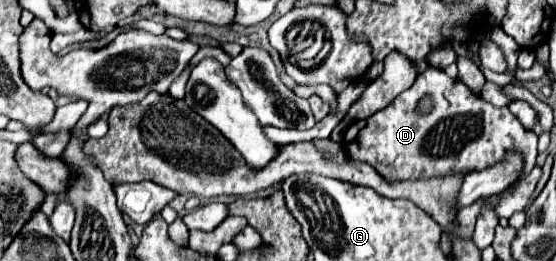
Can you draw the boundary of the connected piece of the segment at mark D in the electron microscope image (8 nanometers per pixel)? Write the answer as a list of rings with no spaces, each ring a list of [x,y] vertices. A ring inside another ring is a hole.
[[[429,67],[389,107],[355,121],[343,135],[343,147],[349,155],[369,155],[369,163],[387,181],[405,181],[443,177],[465,169],[487,169],[499,163],[511,149],[523,153],[525,173],[529,173],[537,157],[537,135],[527,133],[507,107],[493,107],[459,79],[451,79],[441,69]],[[423,97],[429,97],[433,103],[429,113],[417,111]]]

